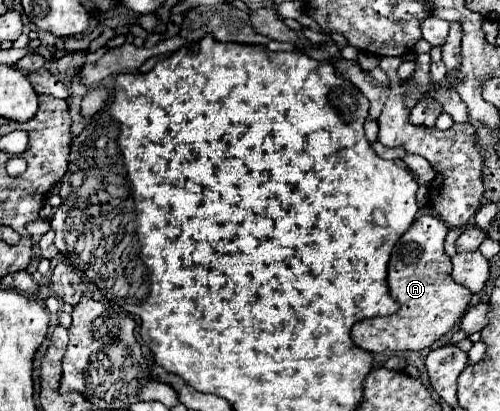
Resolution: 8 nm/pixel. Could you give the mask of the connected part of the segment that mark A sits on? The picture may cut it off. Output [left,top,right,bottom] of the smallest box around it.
[352,214,472,356]

